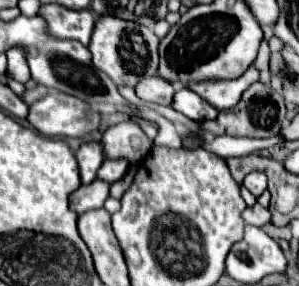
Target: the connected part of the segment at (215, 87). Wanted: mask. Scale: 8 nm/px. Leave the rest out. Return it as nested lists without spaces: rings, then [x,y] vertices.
[[[254,63],[248,67],[246,73],[242,73],[238,79],[232,81],[200,81],[200,83],[188,83],[188,87],[198,93],[202,99],[206,99],[210,105],[214,105],[218,111],[230,109],[240,101],[240,95],[260,79],[260,71],[254,67]]]

